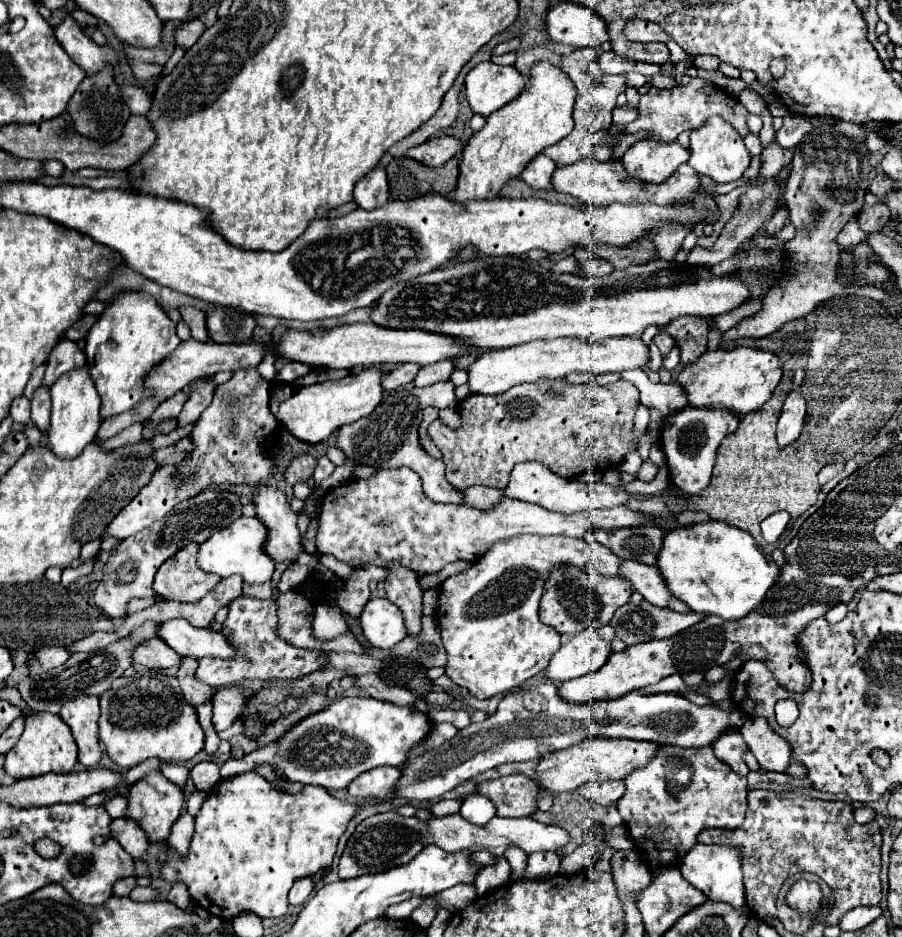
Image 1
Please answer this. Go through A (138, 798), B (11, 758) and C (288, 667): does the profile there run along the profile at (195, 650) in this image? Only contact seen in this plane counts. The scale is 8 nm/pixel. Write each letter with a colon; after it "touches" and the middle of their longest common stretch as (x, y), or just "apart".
A: apart
B: apart
C: touches (219, 656)

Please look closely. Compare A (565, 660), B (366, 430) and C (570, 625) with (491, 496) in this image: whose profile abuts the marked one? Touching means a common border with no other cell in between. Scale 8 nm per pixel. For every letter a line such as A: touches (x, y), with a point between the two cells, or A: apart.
A: apart
B: touches (460, 496)
C: apart

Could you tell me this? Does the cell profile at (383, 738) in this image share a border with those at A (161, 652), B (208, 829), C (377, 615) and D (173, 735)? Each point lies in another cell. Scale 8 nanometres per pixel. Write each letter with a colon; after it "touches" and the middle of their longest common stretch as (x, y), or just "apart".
A: apart
B: touches (238, 774)
C: apart
D: apart

